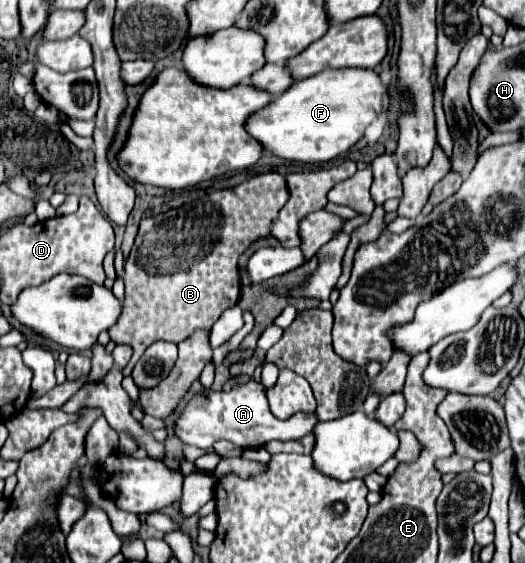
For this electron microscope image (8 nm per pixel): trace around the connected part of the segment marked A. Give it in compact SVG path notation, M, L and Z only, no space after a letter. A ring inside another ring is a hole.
M247 380L245 384L235 384L229 392L201 390L201 394L193 396L175 420L175 436L185 444L193 444L203 450L211 448L219 440L227 440L239 448L261 448L271 440L295 440L311 434L315 424L315 414L295 414L289 420L277 420L269 410L265 386L255 380Z

